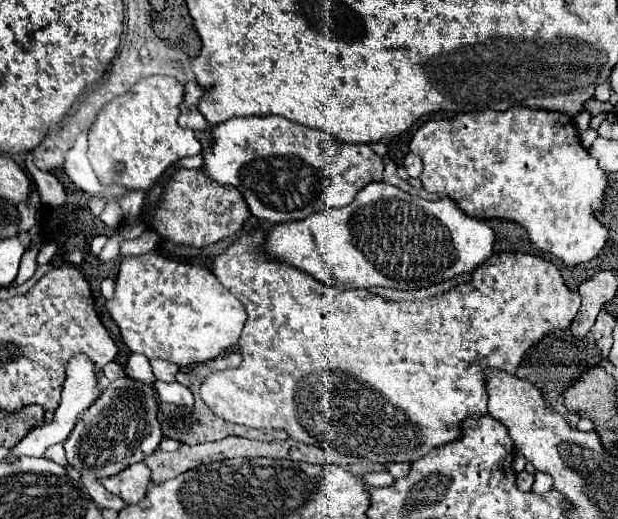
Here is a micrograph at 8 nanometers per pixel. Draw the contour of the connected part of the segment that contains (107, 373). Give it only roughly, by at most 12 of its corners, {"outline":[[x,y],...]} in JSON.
{"outline":[[114,361],[104,366],[103,374],[110,381],[125,376],[123,367]]}

